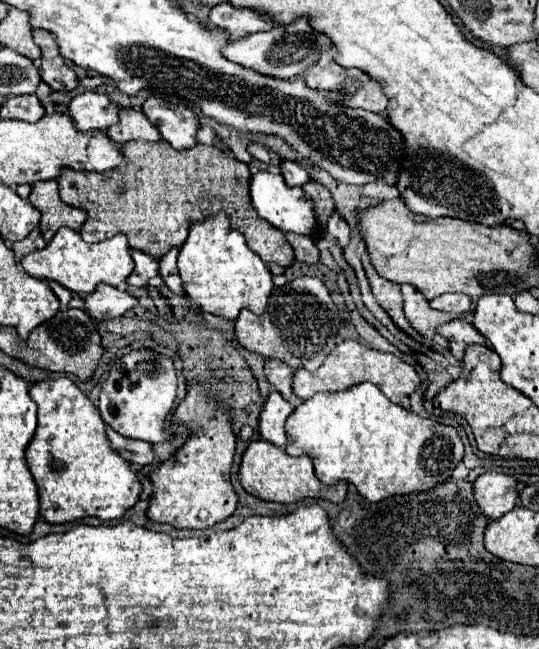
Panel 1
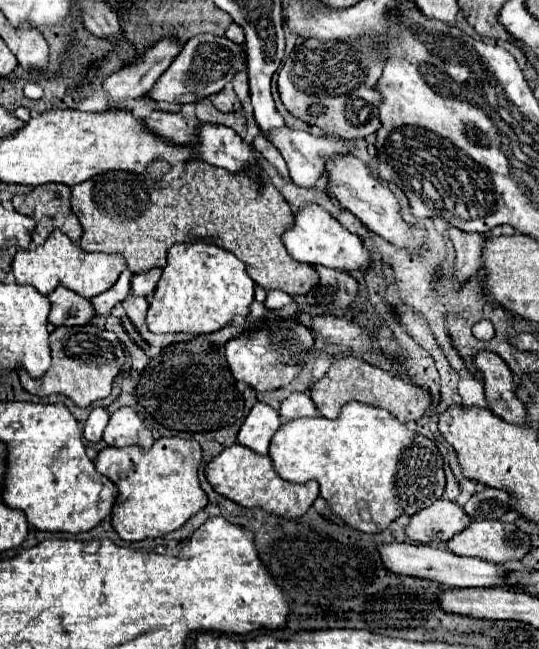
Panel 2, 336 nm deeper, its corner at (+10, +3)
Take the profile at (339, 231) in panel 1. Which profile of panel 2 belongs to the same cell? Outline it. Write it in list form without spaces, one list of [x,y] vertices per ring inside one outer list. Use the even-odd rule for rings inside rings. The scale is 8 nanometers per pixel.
[[[284,126],[284,128],[280,128],[280,132],[274,132],[272,136],[268,136],[268,140],[278,148],[282,158],[286,160],[288,170],[290,170],[290,178],[294,180],[294,184],[304,186],[304,188],[314,188],[320,184],[320,176],[324,172],[324,162],[326,162],[328,154],[347,153],[354,149],[353,145],[337,137],[322,136],[322,138],[316,138],[308,132],[292,130],[288,126]]]

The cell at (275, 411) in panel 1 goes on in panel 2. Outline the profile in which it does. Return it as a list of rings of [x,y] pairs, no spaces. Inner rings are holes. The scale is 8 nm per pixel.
[[[256,402],[238,432],[238,444],[258,454],[268,454],[270,440],[278,428],[280,428],[278,412],[264,402]]]

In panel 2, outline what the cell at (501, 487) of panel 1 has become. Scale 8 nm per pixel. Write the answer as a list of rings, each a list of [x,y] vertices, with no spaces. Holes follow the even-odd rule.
[[[440,498],[432,506],[414,514],[404,530],[406,536],[414,542],[438,544],[438,542],[448,542],[454,534],[464,530],[468,524],[470,518],[458,504]]]

